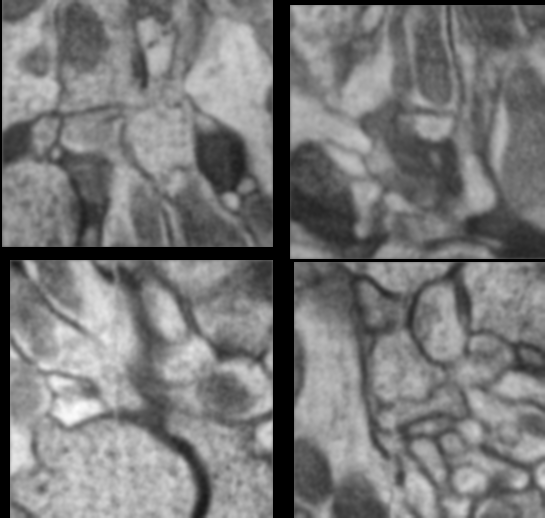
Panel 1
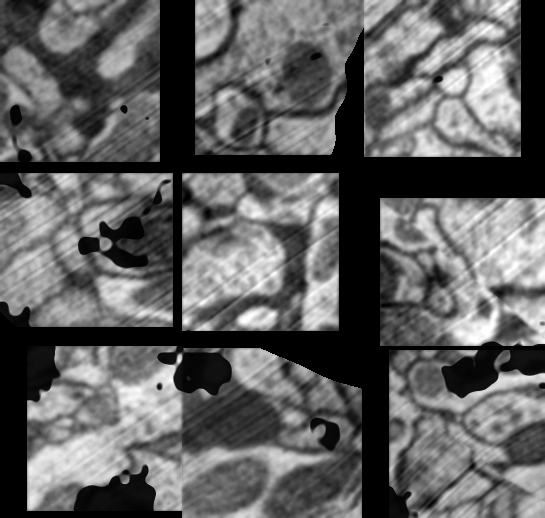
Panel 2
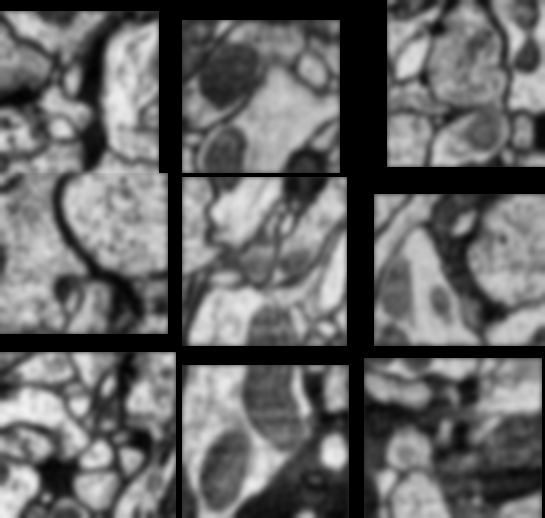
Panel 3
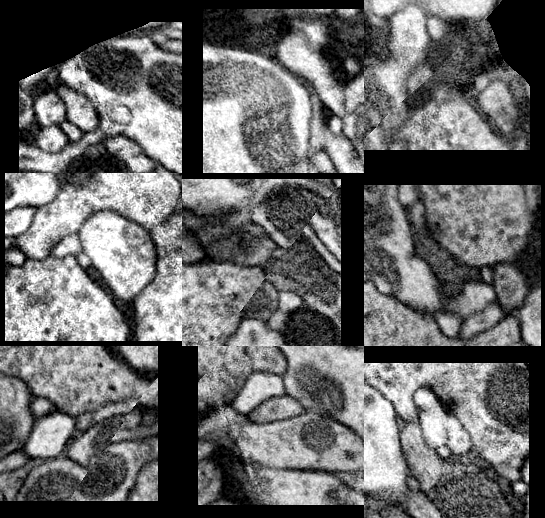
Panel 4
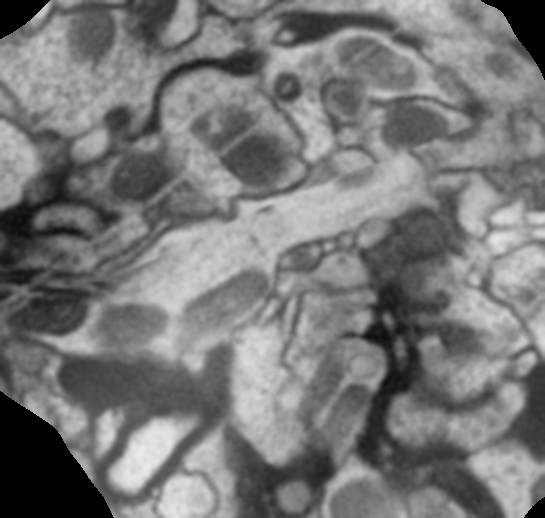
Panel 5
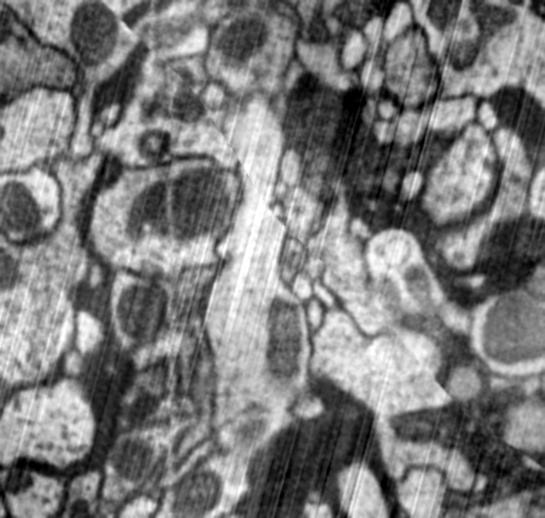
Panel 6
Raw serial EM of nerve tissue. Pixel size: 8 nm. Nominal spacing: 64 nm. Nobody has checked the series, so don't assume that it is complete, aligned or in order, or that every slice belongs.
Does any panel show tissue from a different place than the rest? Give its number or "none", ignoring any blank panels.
none

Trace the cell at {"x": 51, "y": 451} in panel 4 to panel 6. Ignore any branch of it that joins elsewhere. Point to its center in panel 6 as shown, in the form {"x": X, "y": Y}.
{"x": 26, "y": 206}

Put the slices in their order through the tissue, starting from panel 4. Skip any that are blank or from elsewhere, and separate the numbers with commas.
4, 1, 3, 2, 5, 6

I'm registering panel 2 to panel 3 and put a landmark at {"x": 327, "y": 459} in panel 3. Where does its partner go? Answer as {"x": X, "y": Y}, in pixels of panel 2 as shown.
{"x": 125, "y": 61}

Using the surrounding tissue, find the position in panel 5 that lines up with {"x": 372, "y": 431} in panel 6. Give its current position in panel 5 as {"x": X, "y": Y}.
{"x": 208, "y": 420}

